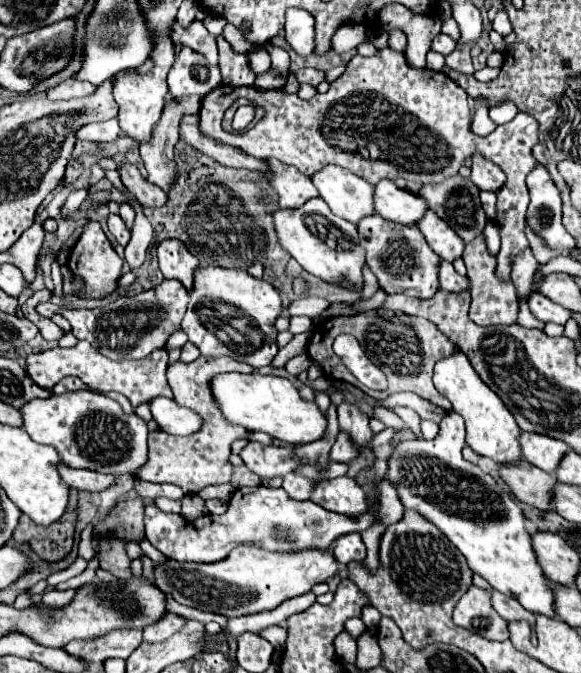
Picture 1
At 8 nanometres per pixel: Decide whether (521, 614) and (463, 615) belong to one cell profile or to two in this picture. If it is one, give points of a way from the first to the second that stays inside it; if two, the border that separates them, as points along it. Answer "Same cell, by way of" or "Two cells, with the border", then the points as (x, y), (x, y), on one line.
Two cells, with the border (490, 590), (490, 598), (492, 599), (494, 610), (497, 611), (499, 615), (502, 615), (503, 619), (506, 619), (508, 622)

